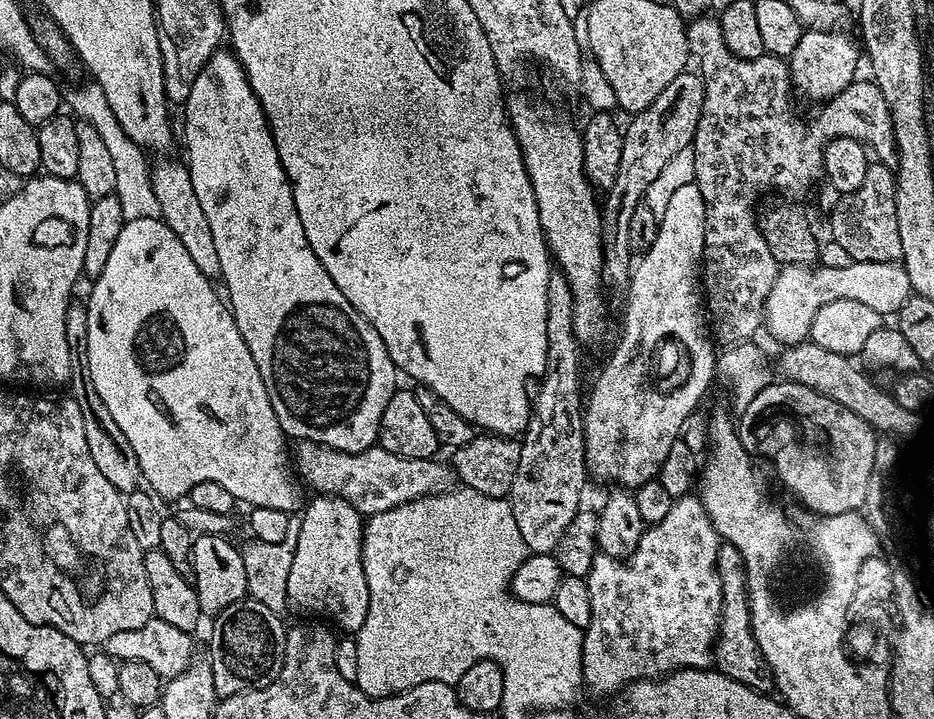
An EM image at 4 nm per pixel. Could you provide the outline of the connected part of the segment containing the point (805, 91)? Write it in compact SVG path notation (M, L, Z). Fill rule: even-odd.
M804 30L798 38L798 46L794 46L791 56L787 57L788 73L792 75L792 87L808 100L823 102L837 96L846 86L857 79L856 67L862 64L862 52L847 36L844 30Z

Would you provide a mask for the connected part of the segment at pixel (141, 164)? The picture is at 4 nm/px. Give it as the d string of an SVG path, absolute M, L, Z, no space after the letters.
M93 80L86 81L84 86L70 86L62 94L62 100L65 107L71 112L71 115L86 123L96 130L105 147L108 149L109 157L113 162L114 184L118 202L121 203L122 216L124 220L137 221L138 218L156 218L159 219L161 210L158 200L154 198L152 181L150 177L149 165L143 158L143 151L133 142L125 131L118 124L114 117L114 112L110 109L110 104L106 102L106 94L102 88Z

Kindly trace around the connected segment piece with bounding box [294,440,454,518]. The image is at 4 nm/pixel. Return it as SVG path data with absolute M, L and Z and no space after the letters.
M309 440L299 441L295 447L294 468L299 479L309 480L317 493L340 496L350 502L350 506L354 506L354 510L358 510L364 518L382 514L394 506L417 500L419 496L433 496L436 492L451 489L454 484L451 467L447 463L439 464L436 458L402 458L379 446L361 452L339 452Z

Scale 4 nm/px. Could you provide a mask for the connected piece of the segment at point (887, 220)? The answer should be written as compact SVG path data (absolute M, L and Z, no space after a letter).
M884 162L869 164L866 170L866 178L862 182L862 186L858 186L858 190L853 192L845 192L839 197L840 201L836 204L836 209L832 212L832 232L831 239L838 242L838 246L842 246L842 250L846 250L846 254L850 254L853 262L896 262L902 257L902 238L898 238L898 214L894 210L894 190L896 189L896 174L891 167L888 168Z

